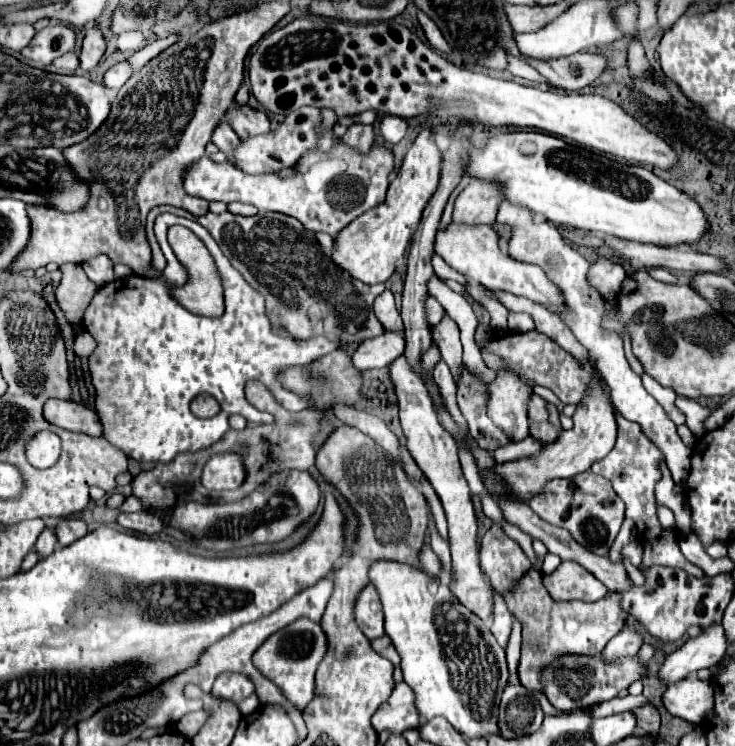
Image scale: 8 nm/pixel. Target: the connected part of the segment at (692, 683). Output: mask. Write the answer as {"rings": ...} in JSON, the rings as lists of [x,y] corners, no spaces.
{"rings":[[[680,680],[666,688],[664,706],[672,716],[700,726],[714,708],[714,688],[710,682],[702,680]]]}

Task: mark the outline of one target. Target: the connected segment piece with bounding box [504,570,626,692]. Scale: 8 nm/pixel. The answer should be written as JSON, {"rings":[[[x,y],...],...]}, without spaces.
{"rings":[[[530,570],[526,580],[518,584],[518,592],[504,596],[510,612],[514,618],[522,622],[522,658],[518,666],[520,682],[528,690],[544,692],[542,684],[542,670],[552,666],[552,662],[560,656],[578,654],[578,656],[596,656],[614,638],[620,628],[624,626],[626,616],[622,616],[622,608],[618,608],[618,594],[608,592],[598,602],[558,602],[552,600],[548,590],[542,584],[540,572]]]}

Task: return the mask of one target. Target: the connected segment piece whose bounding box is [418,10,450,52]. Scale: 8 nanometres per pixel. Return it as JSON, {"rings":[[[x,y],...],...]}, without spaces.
{"rings":[[[418,10],[418,22],[424,28],[424,34],[426,34],[426,38],[428,38],[428,42],[430,42],[432,48],[436,48],[440,52],[450,52],[450,48],[448,48],[444,36],[442,36],[442,32],[438,30],[438,26],[424,12],[420,12],[420,10]]]}

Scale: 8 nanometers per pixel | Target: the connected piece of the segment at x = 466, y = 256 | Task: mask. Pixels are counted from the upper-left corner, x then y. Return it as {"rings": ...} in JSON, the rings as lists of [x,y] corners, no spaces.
{"rings":[[[452,222],[446,230],[438,230],[436,254],[442,256],[448,266],[464,274],[468,280],[474,280],[490,290],[504,290],[516,296],[524,296],[558,316],[564,316],[568,312],[562,290],[546,276],[546,272],[538,268],[538,264],[526,264],[526,262],[514,260],[508,252],[504,252],[498,244],[496,230],[492,230],[490,226],[482,224],[482,226],[470,228],[470,226]]]}

